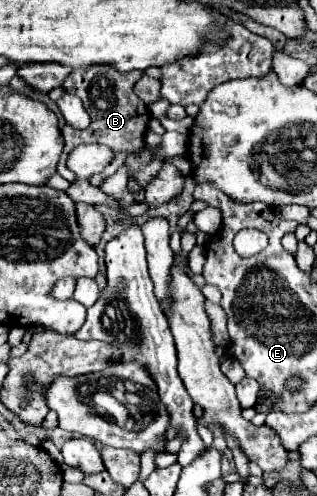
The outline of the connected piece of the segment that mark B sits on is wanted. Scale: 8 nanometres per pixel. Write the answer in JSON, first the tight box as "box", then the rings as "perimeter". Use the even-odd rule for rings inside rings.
{"box":[56,66,152,188],"perimeter":[[[90,66],[90,68],[72,70],[72,74],[62,82],[62,88],[70,94],[76,94],[82,100],[86,112],[90,114],[90,126],[88,128],[84,128],[84,130],[76,130],[76,128],[70,128],[70,126],[62,128],[64,150],[62,150],[62,156],[60,156],[58,166],[56,166],[56,170],[62,178],[66,178],[68,182],[74,182],[76,176],[66,168],[66,158],[70,154],[70,150],[74,150],[80,144],[90,144],[90,142],[106,144],[116,154],[114,162],[106,168],[104,174],[92,176],[92,184],[98,186],[98,188],[104,184],[104,180],[108,176],[118,172],[118,168],[126,166],[126,158],[130,154],[140,154],[140,152],[146,150],[144,134],[148,130],[148,122],[150,122],[152,116],[150,116],[150,110],[146,110],[146,104],[132,92],[132,86],[140,76],[142,76],[140,72],[122,74],[122,72],[116,72],[110,66]]]}

